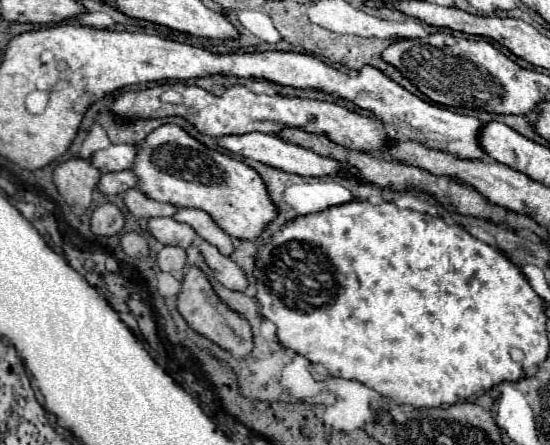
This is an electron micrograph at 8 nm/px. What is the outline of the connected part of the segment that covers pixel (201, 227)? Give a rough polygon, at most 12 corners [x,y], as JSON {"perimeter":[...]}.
{"perimeter":[[178,208],[172,218],[192,226],[224,256],[234,240],[206,212]]}

